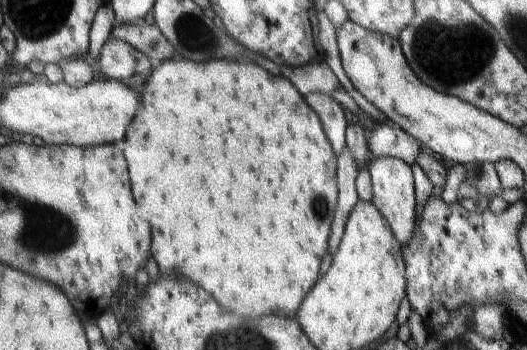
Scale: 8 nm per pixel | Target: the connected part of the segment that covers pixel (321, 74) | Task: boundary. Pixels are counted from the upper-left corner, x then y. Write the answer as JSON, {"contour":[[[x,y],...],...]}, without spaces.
{"contour":[[[325,61],[295,68],[287,65],[280,65],[280,67],[282,76],[289,80],[303,96],[313,92],[332,95],[342,88],[341,82]]]}

